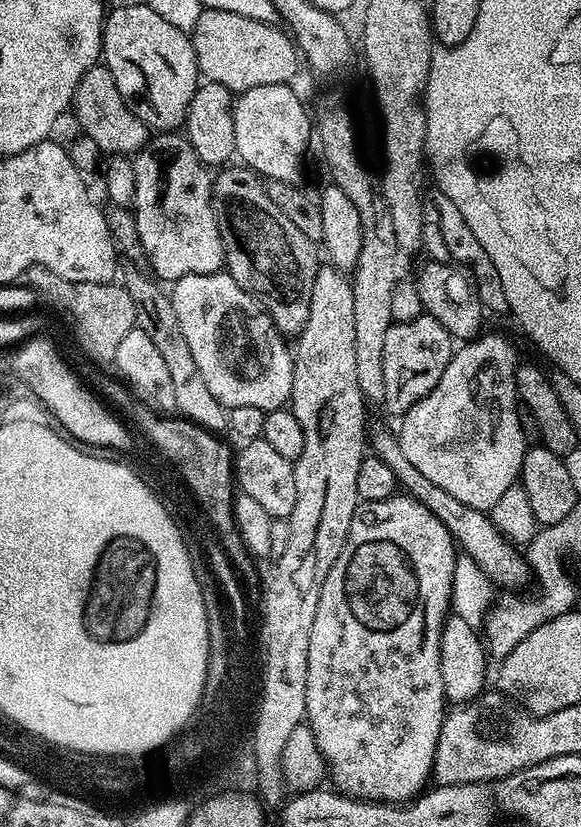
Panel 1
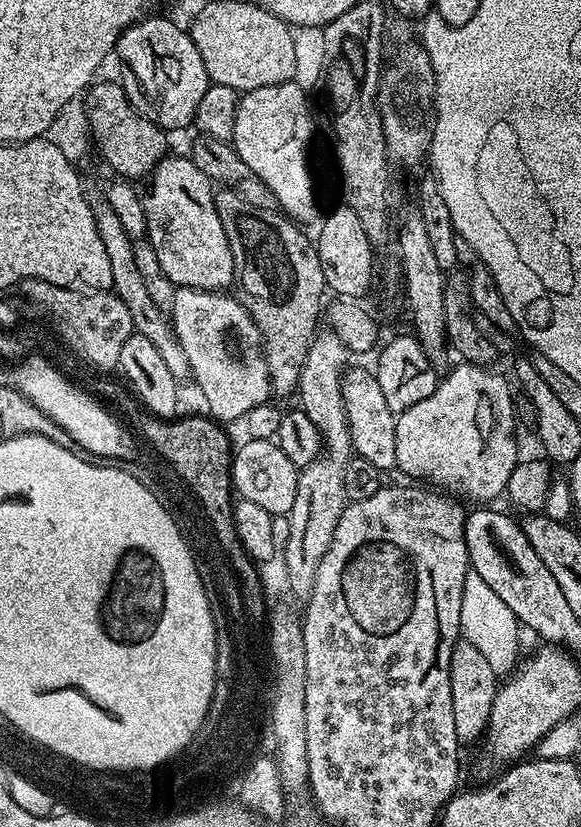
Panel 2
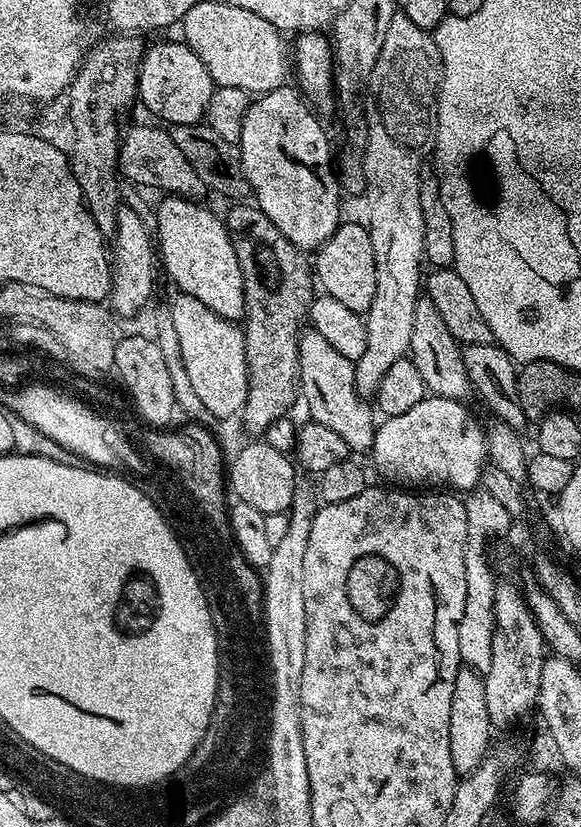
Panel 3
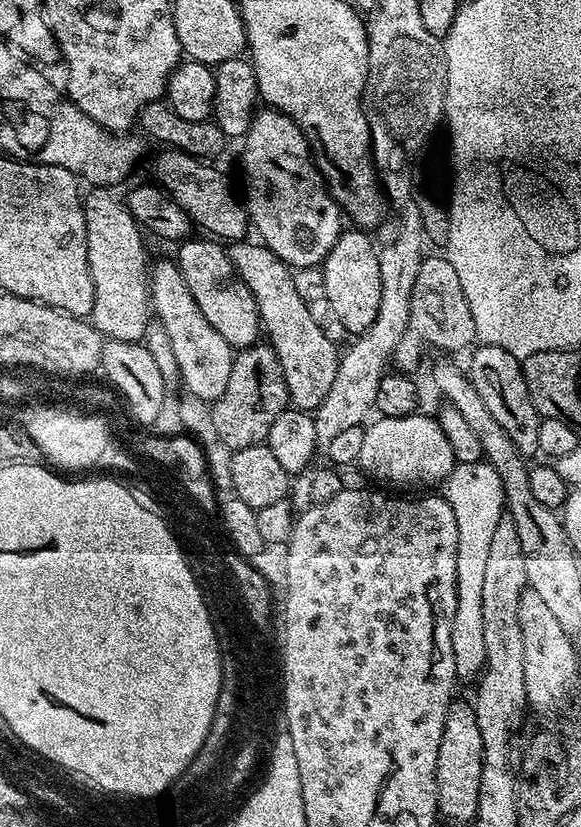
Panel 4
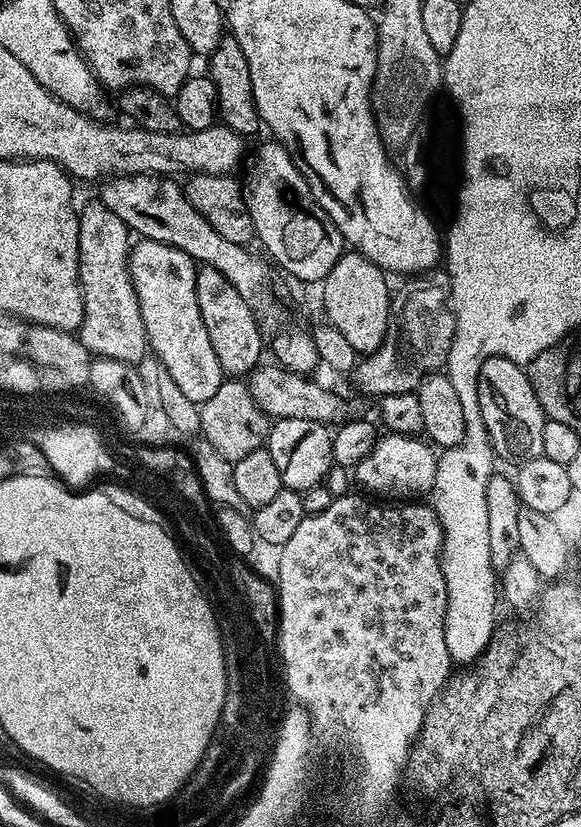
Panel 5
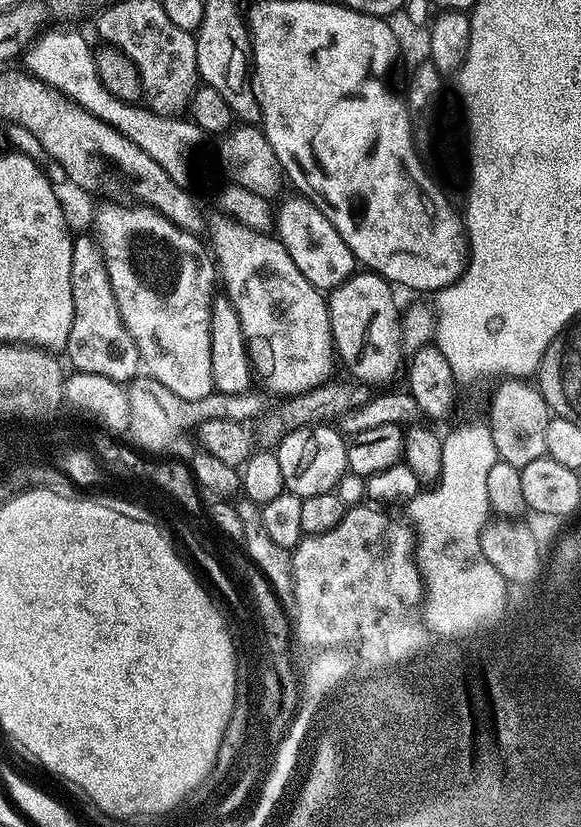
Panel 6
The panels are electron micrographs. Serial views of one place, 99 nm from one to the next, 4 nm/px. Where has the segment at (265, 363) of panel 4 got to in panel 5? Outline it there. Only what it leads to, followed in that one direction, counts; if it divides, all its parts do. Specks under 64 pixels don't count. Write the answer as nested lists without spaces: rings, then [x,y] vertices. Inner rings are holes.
[[[226,378],[218,386],[218,394],[210,398],[205,404],[199,405],[200,433],[199,435],[222,458],[235,462],[246,458],[254,450],[265,447],[270,427],[270,418],[256,405],[252,398],[251,389],[240,378]]]

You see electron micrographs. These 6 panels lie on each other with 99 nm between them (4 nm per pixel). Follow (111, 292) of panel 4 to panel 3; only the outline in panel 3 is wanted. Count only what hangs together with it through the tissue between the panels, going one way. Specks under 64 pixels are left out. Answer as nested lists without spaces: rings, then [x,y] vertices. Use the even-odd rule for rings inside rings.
[[[122,206],[118,210],[116,234],[110,240],[110,263],[112,265],[111,307],[117,317],[135,317],[137,312],[143,312],[149,307],[148,299],[152,296],[156,268],[158,272],[158,252],[154,247],[154,236],[149,225],[147,228],[143,218],[128,206]]]

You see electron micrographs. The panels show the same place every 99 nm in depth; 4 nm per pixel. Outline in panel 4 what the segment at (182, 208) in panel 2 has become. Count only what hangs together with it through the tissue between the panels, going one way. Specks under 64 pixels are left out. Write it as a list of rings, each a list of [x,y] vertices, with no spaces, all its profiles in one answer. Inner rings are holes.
[[[212,238],[192,239],[185,239],[179,245],[178,263],[194,302],[198,302],[198,310],[202,310],[202,318],[206,318],[234,350],[253,348],[262,336],[260,311],[254,294],[237,274],[227,247]]]

